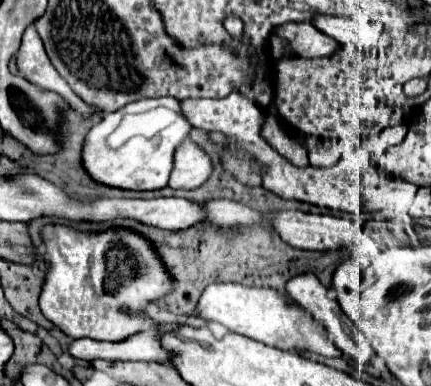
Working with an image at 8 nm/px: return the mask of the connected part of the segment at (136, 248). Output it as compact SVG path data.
M45 224L41 228L41 240L45 246L47 268L43 276L39 306L43 316L71 338L117 342L137 334L151 324L149 306L153 306L165 294L171 294L171 288L175 288L175 278L171 272L167 272L163 260L159 260L155 244L151 244L151 240L135 230L113 226L103 232L83 232L71 224Z

